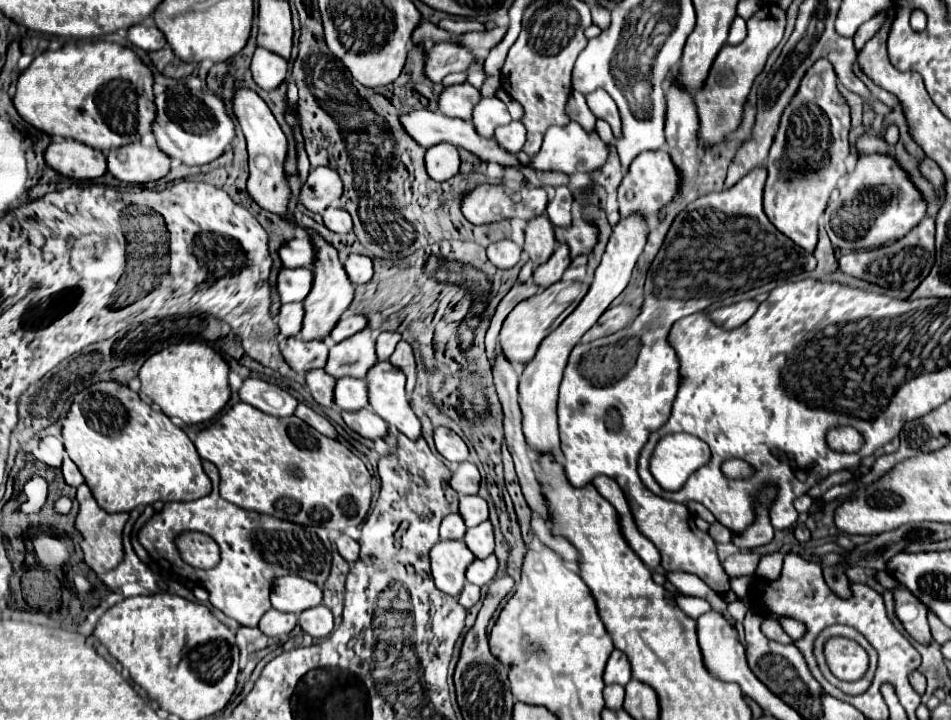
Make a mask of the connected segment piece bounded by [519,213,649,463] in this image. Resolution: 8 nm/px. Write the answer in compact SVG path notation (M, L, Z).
M629 215L623 217L611 233L611 239L607 243L607 251L601 259L601 265L595 271L595 279L591 283L589 293L583 297L579 307L553 331L545 337L545 341L539 345L537 355L533 361L529 361L519 377L519 409L523 415L523 435L525 443L531 451L533 461L539 461L543 457L549 457L551 461L563 463L561 451L559 451L559 433L557 433L557 389L563 377L563 369L567 365L567 357L573 351L573 347L581 341L585 331L597 323L599 315L611 305L611 301L623 293L623 289L629 283L631 271L643 253L643 247L647 243L647 219L643 215Z

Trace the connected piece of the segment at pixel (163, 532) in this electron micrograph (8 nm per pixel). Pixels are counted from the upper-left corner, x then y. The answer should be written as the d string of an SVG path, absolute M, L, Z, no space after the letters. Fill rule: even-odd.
M203 461L203 469L213 481L213 491L197 501L189 503L165 503L165 507L155 513L147 525L139 531L139 543L149 551L149 555L173 575L189 579L209 591L209 601L215 609L223 611L227 617L239 621L245 627L257 627L275 639L285 639L297 625L297 615L271 609L269 593L273 581L283 575L297 575L309 579L317 585L327 581L331 571L331 541L327 529L295 525L273 515L263 515L255 511L241 509L219 495L219 473L209 461ZM185 531L199 531L215 539L221 549L221 561L213 569L193 569L189 567L175 545L175 539Z

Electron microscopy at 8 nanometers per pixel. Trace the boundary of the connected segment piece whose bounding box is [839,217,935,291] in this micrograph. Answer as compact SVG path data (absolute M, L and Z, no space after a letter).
M925 217L917 227L911 229L903 239L883 245L877 249L867 249L867 251L853 251L847 253L839 259L841 271L865 279L869 283L877 283L881 287L893 287L893 289L905 289L913 291L919 287L919 283L929 275L931 267L935 263L935 219Z

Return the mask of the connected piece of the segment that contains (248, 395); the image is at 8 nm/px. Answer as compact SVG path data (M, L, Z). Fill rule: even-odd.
M245 379L239 389L241 401L273 417L291 417L299 401L280 387L261 379Z

